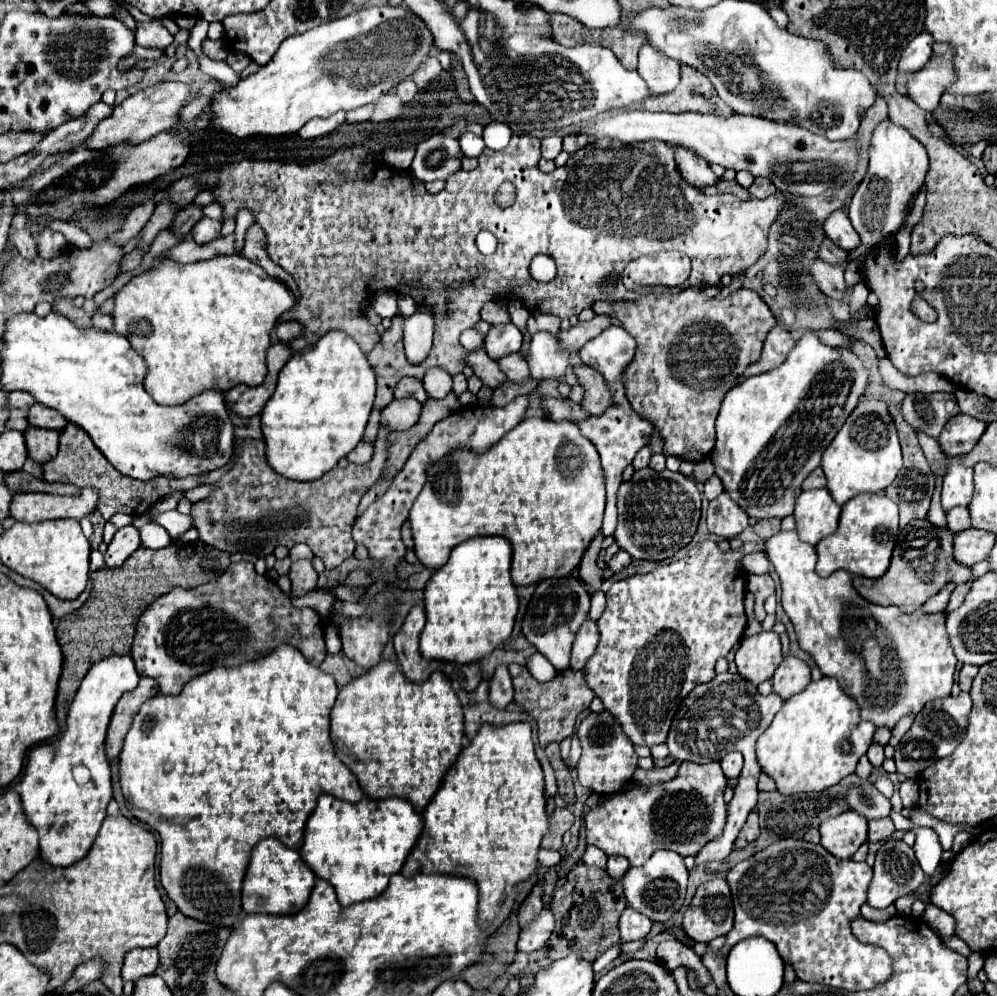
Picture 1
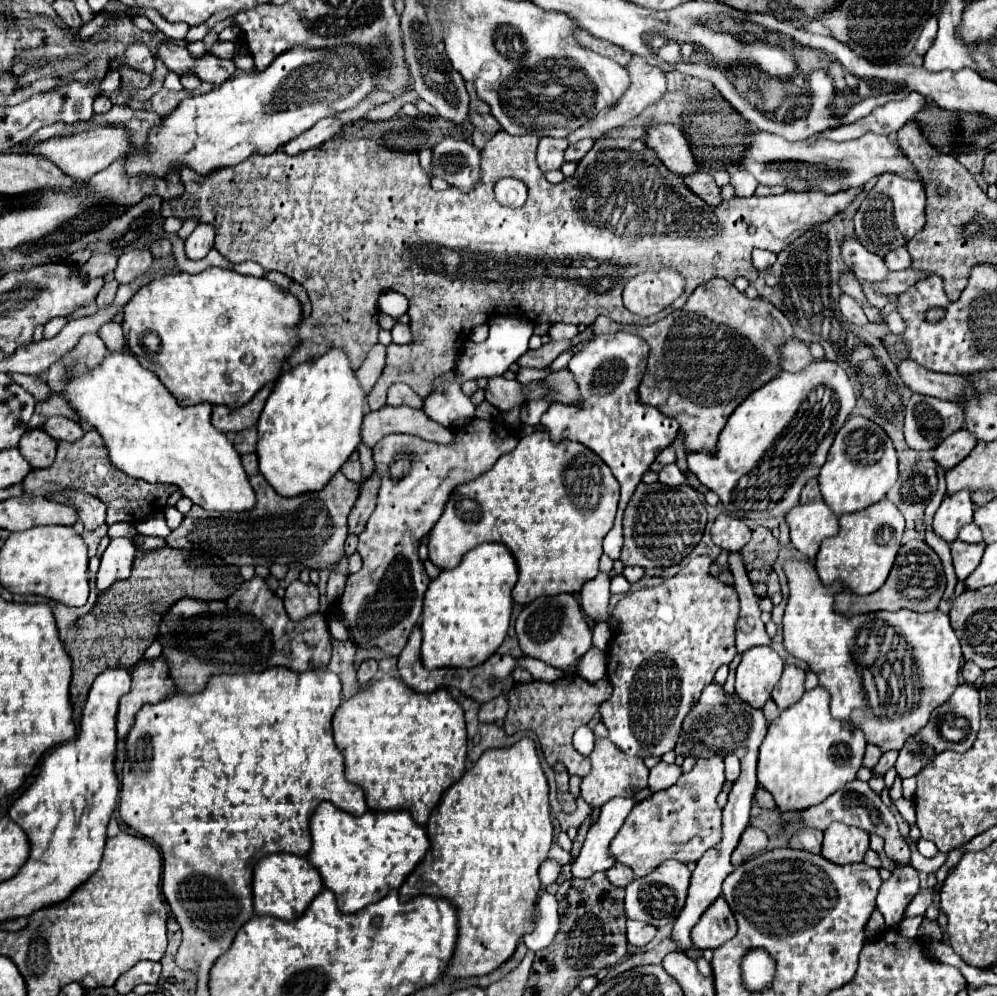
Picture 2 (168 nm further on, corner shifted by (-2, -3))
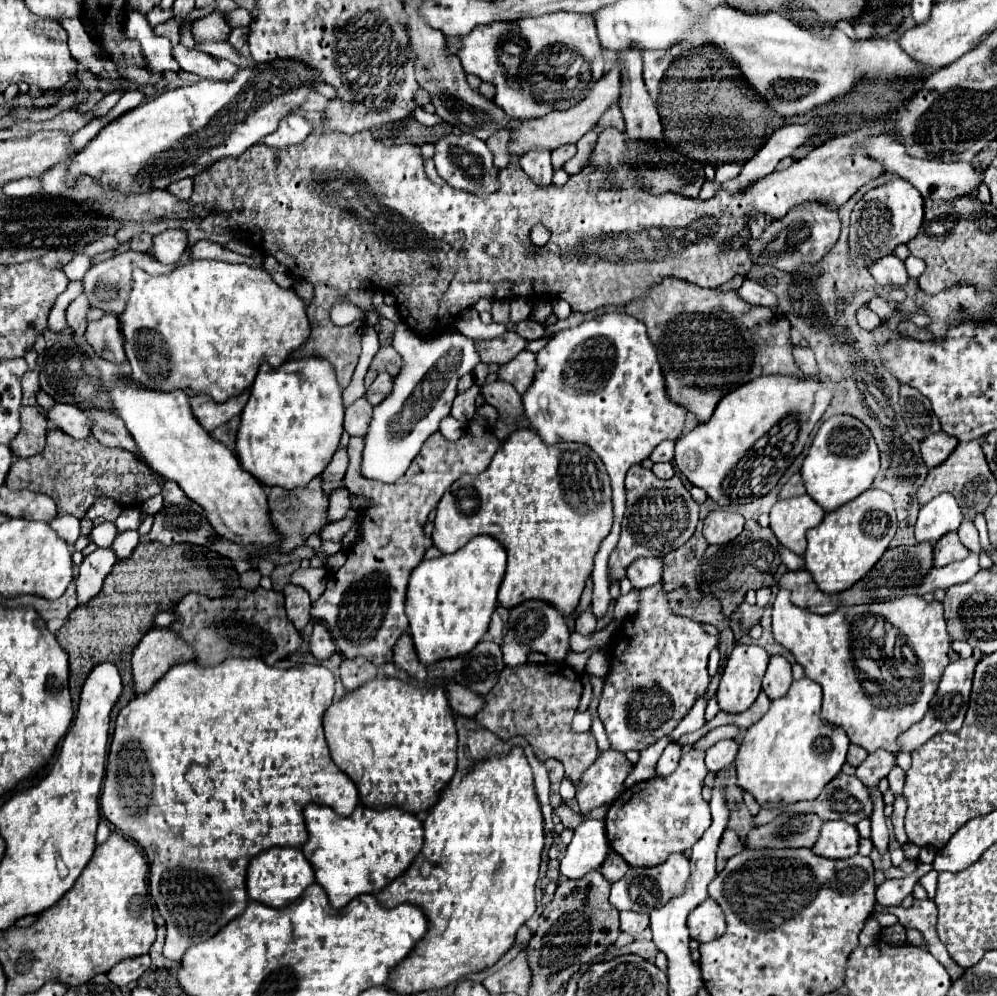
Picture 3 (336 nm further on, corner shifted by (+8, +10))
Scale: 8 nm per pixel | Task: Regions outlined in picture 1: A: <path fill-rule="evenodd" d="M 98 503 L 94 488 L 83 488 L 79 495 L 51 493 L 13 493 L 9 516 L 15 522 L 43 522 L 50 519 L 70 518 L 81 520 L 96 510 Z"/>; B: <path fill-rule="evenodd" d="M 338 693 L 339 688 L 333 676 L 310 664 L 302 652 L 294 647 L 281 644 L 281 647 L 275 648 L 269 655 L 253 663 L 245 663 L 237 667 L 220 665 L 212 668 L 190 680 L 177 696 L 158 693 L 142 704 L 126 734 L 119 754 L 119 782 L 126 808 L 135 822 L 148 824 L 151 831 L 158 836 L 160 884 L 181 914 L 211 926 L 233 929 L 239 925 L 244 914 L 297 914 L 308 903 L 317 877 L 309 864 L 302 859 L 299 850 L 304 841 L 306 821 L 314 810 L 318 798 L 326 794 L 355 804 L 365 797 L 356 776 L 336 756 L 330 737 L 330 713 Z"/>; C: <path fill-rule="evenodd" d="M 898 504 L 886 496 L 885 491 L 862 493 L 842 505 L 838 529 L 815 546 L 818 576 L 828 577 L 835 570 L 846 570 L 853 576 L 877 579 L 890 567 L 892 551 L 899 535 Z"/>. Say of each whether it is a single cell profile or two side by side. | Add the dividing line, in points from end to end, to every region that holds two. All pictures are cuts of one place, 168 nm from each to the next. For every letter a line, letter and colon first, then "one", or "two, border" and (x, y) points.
A: one
B: two, border (298, 850), (285, 845), (275, 837), (264, 837), (251, 850), (240, 893), (244, 913)
C: one

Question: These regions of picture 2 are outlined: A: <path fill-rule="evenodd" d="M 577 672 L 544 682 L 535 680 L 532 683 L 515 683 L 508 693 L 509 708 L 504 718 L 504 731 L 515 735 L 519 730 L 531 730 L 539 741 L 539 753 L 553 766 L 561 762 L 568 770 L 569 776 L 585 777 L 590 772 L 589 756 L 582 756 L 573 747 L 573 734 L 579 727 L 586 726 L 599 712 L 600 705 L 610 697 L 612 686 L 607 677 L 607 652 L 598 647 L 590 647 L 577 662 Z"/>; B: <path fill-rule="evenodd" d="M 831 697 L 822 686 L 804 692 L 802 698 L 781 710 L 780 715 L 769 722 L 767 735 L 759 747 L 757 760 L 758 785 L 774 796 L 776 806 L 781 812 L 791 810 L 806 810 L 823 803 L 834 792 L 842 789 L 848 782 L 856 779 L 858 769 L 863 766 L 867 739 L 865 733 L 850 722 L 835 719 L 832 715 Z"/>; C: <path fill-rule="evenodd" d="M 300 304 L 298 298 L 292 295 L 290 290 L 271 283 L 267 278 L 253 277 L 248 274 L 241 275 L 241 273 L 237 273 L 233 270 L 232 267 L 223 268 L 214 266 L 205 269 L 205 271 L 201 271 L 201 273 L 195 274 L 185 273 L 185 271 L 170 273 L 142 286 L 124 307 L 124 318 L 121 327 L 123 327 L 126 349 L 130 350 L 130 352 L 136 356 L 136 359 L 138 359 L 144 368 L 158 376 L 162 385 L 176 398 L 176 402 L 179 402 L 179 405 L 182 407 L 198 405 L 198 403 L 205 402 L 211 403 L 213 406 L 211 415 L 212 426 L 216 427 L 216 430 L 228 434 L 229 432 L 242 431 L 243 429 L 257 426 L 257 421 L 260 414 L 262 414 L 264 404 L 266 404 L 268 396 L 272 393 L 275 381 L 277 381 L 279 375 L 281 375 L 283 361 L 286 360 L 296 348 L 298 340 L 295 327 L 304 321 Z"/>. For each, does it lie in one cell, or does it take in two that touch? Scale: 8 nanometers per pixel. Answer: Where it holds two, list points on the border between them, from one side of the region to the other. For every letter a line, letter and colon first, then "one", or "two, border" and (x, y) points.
A: two, border (576, 672), (579, 676), (589, 681), (606, 677)
B: one
C: two, border (274, 382), (269, 381), (248, 402), (239, 407), (228, 407), (225, 404), (213, 406)

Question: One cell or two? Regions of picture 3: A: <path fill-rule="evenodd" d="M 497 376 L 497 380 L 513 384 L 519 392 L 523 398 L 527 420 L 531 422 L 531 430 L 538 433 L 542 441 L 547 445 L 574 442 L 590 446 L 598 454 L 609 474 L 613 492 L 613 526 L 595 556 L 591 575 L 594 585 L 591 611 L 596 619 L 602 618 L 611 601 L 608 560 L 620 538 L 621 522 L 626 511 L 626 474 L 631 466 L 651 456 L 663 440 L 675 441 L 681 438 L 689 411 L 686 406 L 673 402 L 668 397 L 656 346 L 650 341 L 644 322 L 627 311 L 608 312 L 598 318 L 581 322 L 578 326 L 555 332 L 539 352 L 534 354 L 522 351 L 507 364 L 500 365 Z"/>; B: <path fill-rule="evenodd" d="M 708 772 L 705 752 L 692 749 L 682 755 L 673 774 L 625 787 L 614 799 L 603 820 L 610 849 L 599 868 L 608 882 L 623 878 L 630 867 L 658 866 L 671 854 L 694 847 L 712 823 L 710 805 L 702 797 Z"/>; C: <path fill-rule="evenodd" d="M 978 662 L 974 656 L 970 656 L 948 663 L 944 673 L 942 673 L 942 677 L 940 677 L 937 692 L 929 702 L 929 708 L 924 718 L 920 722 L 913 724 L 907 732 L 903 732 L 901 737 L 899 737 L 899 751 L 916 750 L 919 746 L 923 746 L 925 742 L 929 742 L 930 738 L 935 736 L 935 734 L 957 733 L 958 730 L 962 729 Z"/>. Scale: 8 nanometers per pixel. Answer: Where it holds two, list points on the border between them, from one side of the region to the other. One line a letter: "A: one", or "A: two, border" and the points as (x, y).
A: two, border (535, 354), (536, 368), (533, 372), (533, 379), (522, 395)
B: two, border (610, 849), (613, 849), (631, 866)
C: one

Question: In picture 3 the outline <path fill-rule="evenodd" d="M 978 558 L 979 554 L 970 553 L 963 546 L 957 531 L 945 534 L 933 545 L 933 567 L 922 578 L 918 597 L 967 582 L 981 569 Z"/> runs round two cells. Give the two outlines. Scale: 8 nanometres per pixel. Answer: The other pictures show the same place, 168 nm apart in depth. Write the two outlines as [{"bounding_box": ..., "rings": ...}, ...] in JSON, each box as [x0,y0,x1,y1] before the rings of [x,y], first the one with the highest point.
[{"bounding_box":[933,531,971,567],"rings":[[[952,531],[933,545],[933,567],[944,567],[961,561],[969,554],[971,553],[963,546],[957,531]]]},{"bounding_box":[917,553,981,597],"rings":[[[971,553],[967,558],[952,562],[944,567],[932,567],[922,578],[917,590],[918,597],[938,589],[948,590],[951,586],[967,582],[981,569],[978,564],[979,554]]]}]

